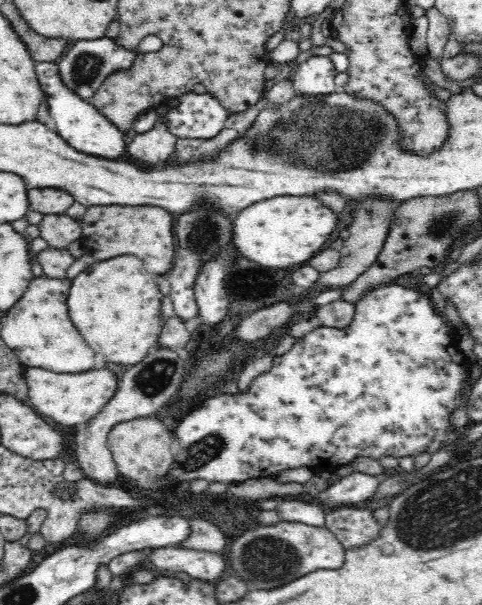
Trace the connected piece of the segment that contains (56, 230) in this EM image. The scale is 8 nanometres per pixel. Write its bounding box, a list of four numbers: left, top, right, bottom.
[38,214,82,249]

